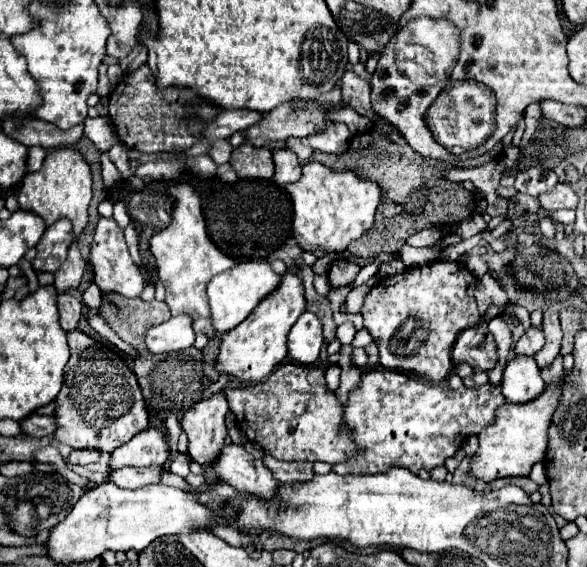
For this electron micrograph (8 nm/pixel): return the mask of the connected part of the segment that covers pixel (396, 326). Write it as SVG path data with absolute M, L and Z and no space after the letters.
M434 260L424 266L406 268L402 274L380 280L366 294L362 306L364 328L374 336L380 348L380 364L388 370L412 372L432 382L444 380L452 370L452 346L458 334L480 322L480 312L474 300L476 282L478 282L476 276L464 264L448 262L448 260Z

